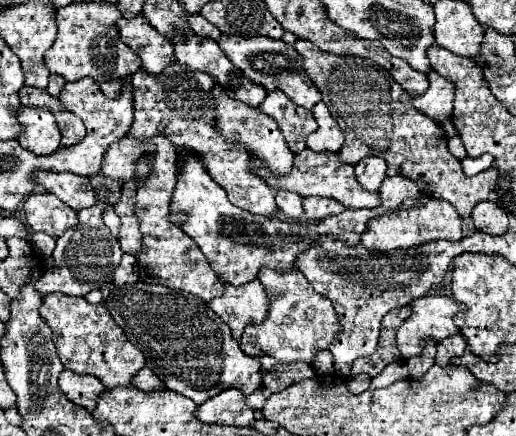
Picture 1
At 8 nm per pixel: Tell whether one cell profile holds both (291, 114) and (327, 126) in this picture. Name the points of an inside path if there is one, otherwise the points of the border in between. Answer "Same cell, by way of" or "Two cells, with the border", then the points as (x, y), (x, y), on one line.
Two cells, with the border (307, 147), (306, 138), (312, 132), (318, 130), (316, 119), (311, 110)

